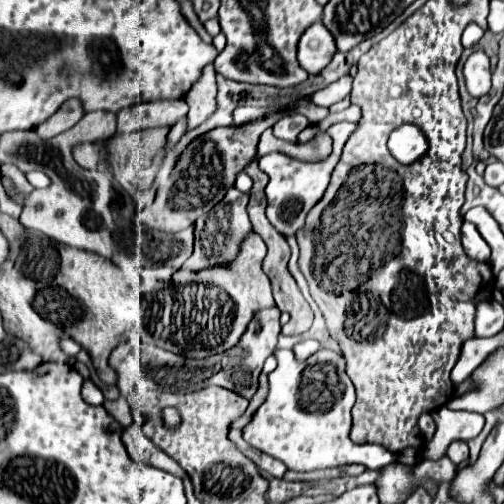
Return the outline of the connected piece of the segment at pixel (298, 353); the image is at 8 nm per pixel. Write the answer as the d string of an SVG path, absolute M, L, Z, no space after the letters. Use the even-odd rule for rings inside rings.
M311 339L301 341L301 343L297 343L297 345L293 347L295 357L297 357L297 359L301 359L301 361L305 361L305 359L307 359L309 355L313 355L317 349L319 349L319 343L317 343L317 341L311 341Z

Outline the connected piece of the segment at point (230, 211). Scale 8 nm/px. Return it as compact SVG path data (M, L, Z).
M231 187L223 201L219 201L211 211L203 213L197 219L197 223L195 223L197 225L195 227L195 251L185 261L187 269L201 271L201 269L211 267L211 265L229 263L231 259L237 257L241 241L251 231L251 221L247 217L247 201L249 201L247 193L241 193L237 187Z

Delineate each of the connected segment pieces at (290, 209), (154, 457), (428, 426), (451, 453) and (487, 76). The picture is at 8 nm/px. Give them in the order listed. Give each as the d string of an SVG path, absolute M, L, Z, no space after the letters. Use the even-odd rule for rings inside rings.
M335 123L327 129L327 133L333 139L333 151L327 159L317 161L317 163L305 163L305 161L297 161L291 159L283 153L269 153L263 155L259 159L259 167L269 175L269 183L265 187L267 193L267 219L271 221L271 225L281 233L281 235L295 235L295 231L299 231L305 225L305 217L309 213L309 209L323 197L327 185L329 185L329 177L339 161L341 149L345 145L345 141L349 139L349 135L355 131L355 123Z
M123 433L123 443L129 451L129 455L137 461L137 463L147 463L153 467L159 467L163 471L169 471L177 477L187 477L185 471L161 449L157 449L143 433Z
M423 413L421 417L419 417L419 429L421 429L421 433L425 435L425 439L429 441L431 439L431 435L435 433L435 421L431 419L431 415L429 413Z
M455 441L455 443L451 443L451 447L447 447L447 453L445 453L455 465L459 465L459 463L463 463L463 461L467 461L469 459L469 447L467 447L467 443L465 441Z
M473 51L463 67L467 91L471 97L483 97L491 89L491 69L485 51Z

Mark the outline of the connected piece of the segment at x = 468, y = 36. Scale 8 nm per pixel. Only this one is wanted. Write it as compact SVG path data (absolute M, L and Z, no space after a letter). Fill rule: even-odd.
M471 22L467 25L467 29L464 30L461 43L464 48L470 48L475 46L479 40L483 37L485 31L479 27L475 22Z

